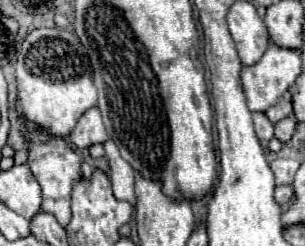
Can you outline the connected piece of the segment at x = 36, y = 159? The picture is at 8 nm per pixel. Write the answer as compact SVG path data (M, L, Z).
M35 125L33 131L25 133L25 147L27 147L27 165L31 169L31 173L35 175L39 187L41 187L41 195L43 195L43 203L41 209L47 213L53 213L57 217L57 221L67 227L67 223L71 221L71 191L75 187L75 183L83 177L81 173L81 163L83 157L81 153L73 151L69 147L69 143L57 135L53 135L49 129Z

